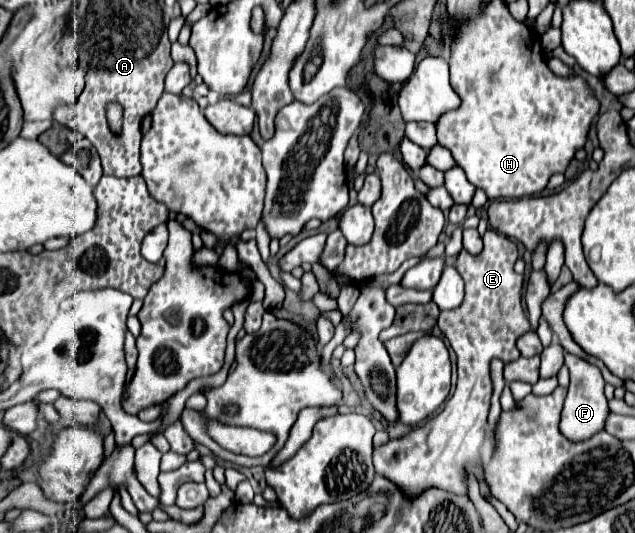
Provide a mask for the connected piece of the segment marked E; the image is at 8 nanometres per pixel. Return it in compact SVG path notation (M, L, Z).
M492 228L486 230L482 240L484 248L480 254L462 250L456 258L456 270L466 282L462 304L454 310L440 312L438 317L438 328L450 340L450 346L458 356L458 384L454 396L432 420L414 428L404 438L388 440L374 448L376 474L396 482L406 496L416 496L430 486L466 494L462 472L470 462L480 466L480 446L484 442L484 426L492 396L490 360L500 358L512 362L520 358L516 340L530 330L530 322L522 308L524 278L512 268L518 258L516 244L502 234L496 234Z

